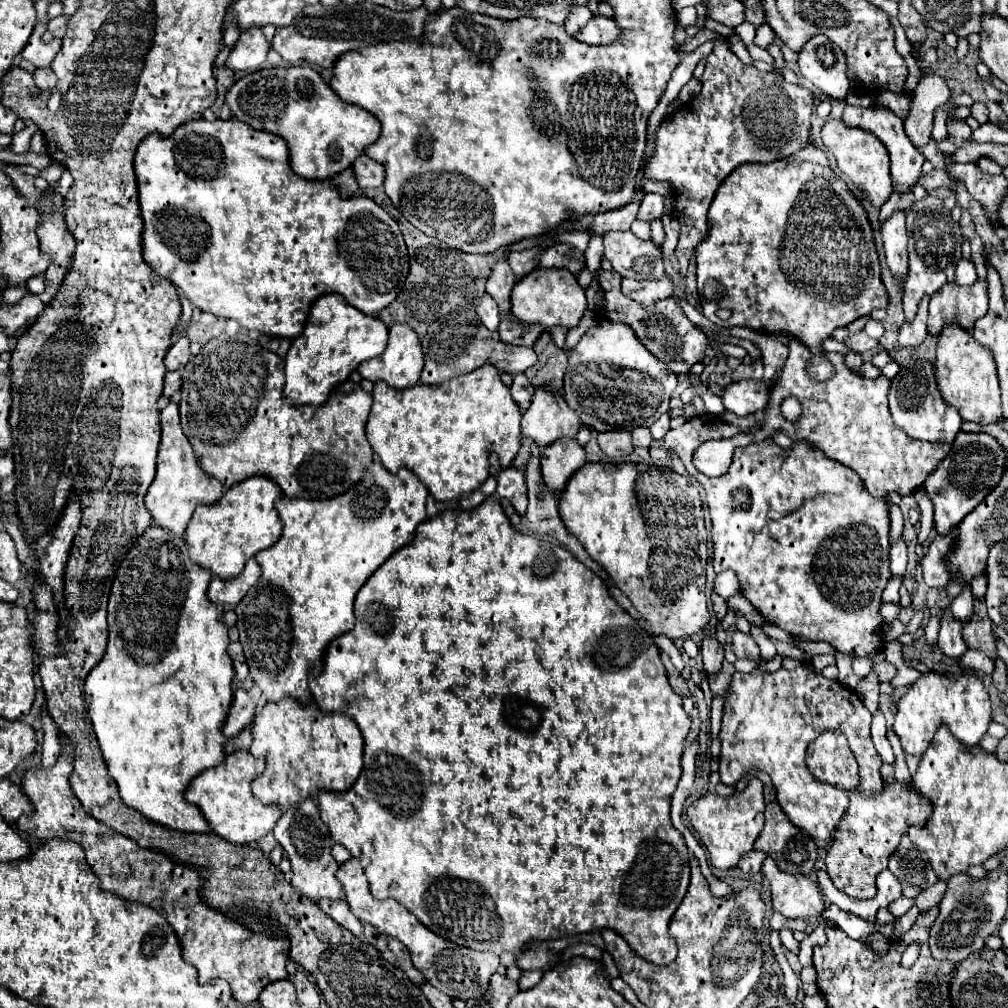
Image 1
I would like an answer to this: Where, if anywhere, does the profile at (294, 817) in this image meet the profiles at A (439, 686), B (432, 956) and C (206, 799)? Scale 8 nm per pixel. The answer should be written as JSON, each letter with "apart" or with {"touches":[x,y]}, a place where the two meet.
{"A":{"touches":[325,822]},"B":{"touches":[339,881]},"C":{"touches":[278,820]}}

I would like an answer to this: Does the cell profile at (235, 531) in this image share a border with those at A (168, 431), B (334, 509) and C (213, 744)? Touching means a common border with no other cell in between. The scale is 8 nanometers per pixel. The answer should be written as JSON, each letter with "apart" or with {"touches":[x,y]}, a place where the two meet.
{"A":{"touches":[202,505]},"B":{"touches":[281,524]},"C":{"touches":[192,560]}}

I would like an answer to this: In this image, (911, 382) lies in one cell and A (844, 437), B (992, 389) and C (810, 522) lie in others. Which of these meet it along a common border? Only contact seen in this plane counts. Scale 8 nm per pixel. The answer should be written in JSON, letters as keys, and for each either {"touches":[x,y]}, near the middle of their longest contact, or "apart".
{"A":{"touches":[903,429]},"B":{"touches":[942,396]},"C":"apart"}

